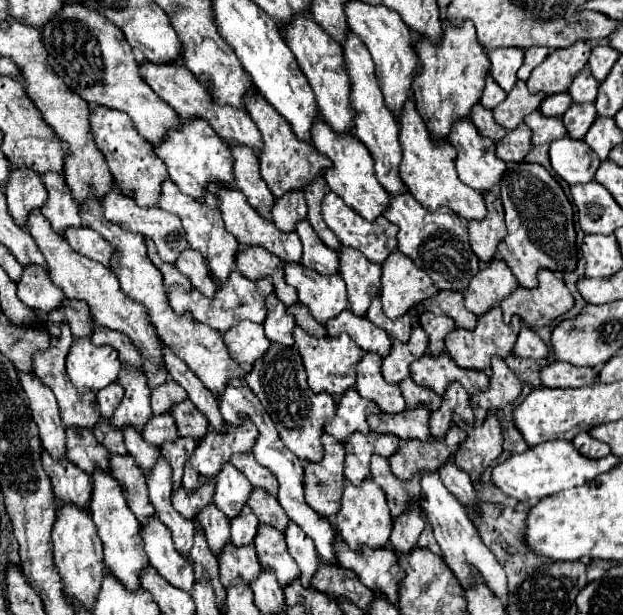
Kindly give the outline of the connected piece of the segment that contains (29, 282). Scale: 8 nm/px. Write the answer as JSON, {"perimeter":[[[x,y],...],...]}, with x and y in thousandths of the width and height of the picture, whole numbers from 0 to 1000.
{"perimeter":[[[40,431],[40,441],[27,457],[27,483],[47,502],[66,502],[69,509],[79,509],[98,496],[104,480],[82,460],[66,431]]]}

